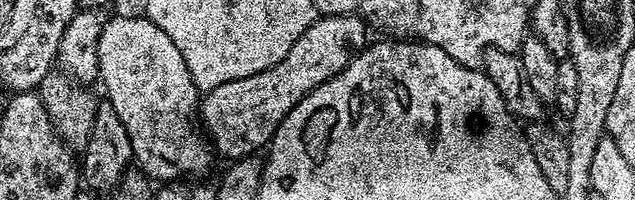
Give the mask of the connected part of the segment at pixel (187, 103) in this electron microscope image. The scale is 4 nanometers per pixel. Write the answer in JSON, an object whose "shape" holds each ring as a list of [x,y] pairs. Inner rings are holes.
{"shape":[[[147,16],[112,17],[100,26],[96,50],[100,64],[99,80],[104,81],[104,89],[108,92],[105,93],[106,99],[114,111],[118,111],[118,119],[122,119],[126,126],[126,135],[130,135],[132,156],[139,172],[156,183],[176,183],[188,179],[184,177],[191,173],[206,172],[214,153],[209,142],[192,130],[198,109],[198,90],[186,67],[186,59],[182,59],[182,51],[174,47],[174,39],[170,39],[170,35],[149,21]]]}

